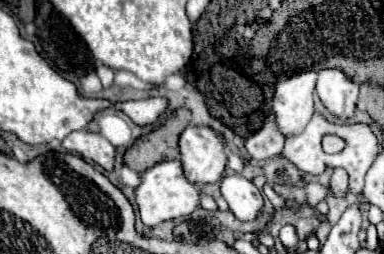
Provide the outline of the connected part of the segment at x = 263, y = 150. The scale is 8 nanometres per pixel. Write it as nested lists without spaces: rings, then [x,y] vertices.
[[[271,110],[263,122],[263,128],[255,132],[251,138],[247,138],[245,148],[251,158],[261,162],[279,154],[283,150],[283,142],[285,142],[285,136],[277,132],[277,124],[273,124],[273,110]]]

